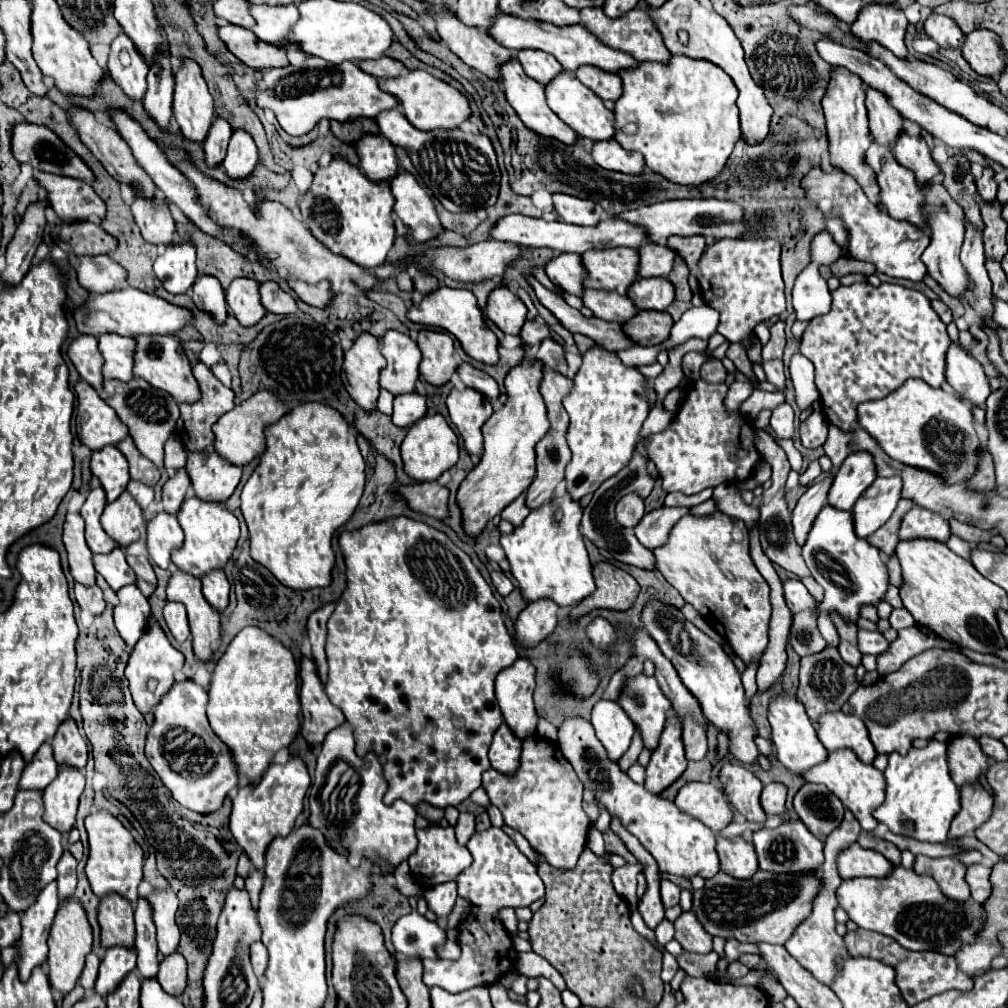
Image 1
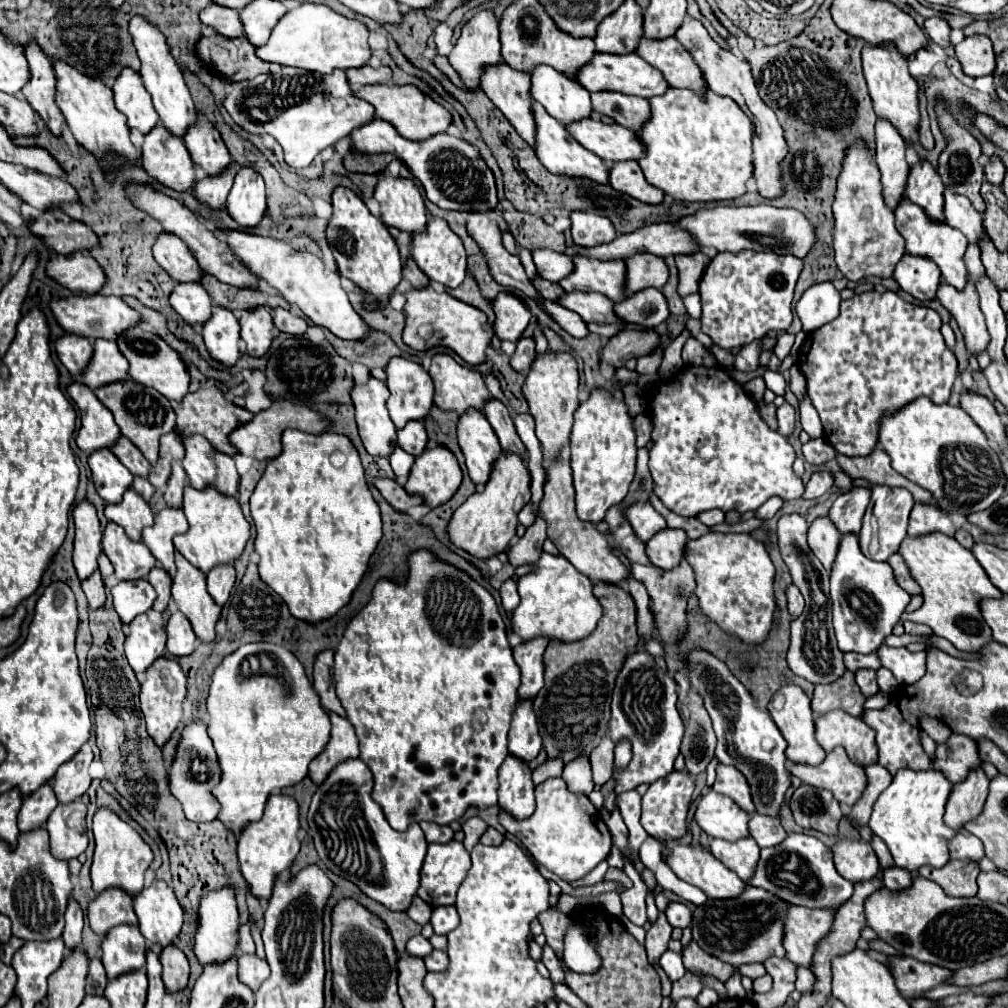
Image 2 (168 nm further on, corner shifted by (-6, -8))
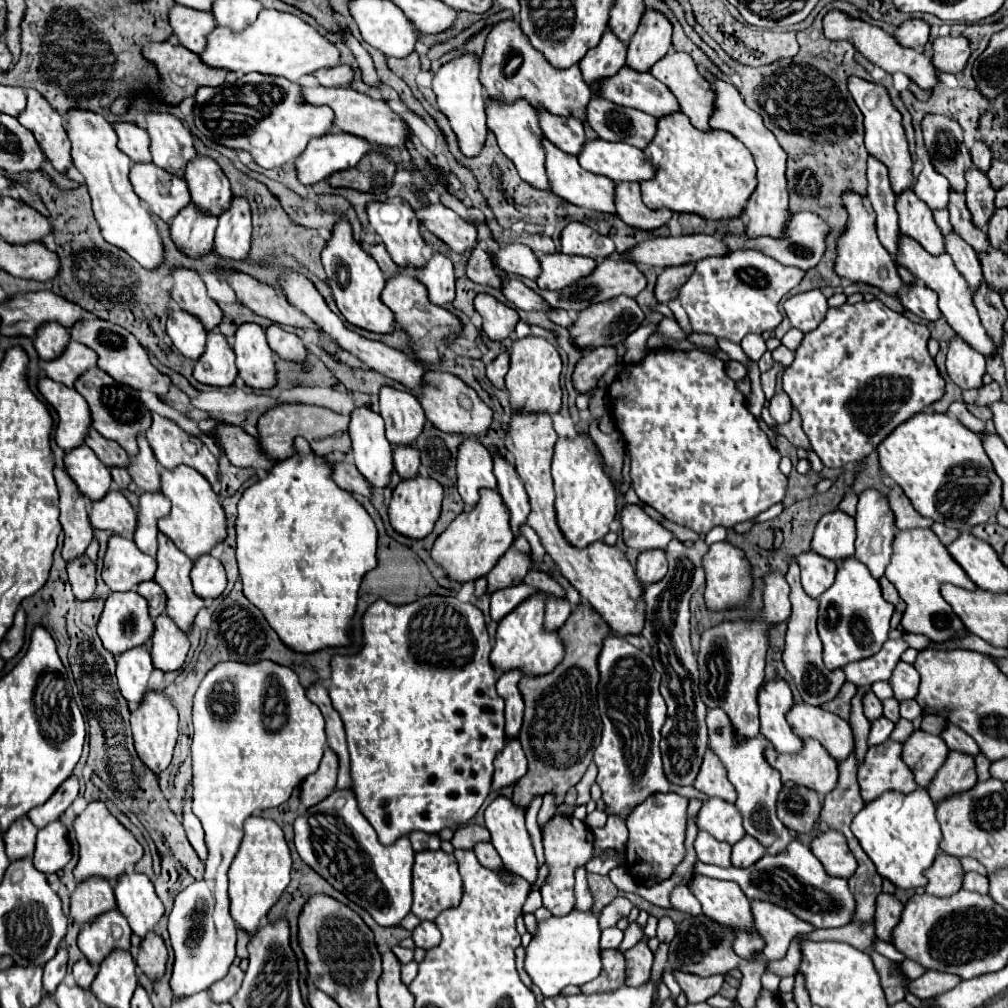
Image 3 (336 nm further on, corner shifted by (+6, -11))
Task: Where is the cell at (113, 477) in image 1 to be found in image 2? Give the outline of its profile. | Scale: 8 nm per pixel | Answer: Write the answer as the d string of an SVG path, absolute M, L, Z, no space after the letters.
M109 448L89 454L89 468L99 496L109 504L121 502L123 492L133 484L133 474L113 456Z

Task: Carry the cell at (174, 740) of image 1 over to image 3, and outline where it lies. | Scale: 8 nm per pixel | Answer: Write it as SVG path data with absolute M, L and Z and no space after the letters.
M189 783L185 787L185 797L183 797L183 813L181 813L181 823L185 827L185 833L189 837L189 843L193 845L193 849L197 851L197 855L205 861L207 859L207 849L205 849L205 841L203 841L203 829L201 829L201 823L199 819L193 815L191 811L191 799L193 795L193 783Z

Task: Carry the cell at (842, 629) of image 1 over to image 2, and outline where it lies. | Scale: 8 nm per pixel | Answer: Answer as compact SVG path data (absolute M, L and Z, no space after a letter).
M857 670L855 680L857 680L857 684L859 684L859 688L861 688L861 692L863 692L865 698L869 698L869 696L873 696L873 694L879 692L877 678L875 678L875 670Z

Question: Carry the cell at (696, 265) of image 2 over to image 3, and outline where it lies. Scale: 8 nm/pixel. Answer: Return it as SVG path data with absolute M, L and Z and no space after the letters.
M679 265L679 267L665 267L659 277L657 277L657 285L655 285L655 297L659 303L669 303L671 299L675 299L679 295L681 285L689 279L689 275L693 273L695 265Z

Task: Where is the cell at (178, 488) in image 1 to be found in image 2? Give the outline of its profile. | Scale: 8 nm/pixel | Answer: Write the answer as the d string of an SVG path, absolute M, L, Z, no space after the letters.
M173 462L171 464L171 476L167 480L167 486L163 490L163 498L167 502L167 506L181 506L183 502L183 486L185 486L185 480L187 474L181 466L181 462Z

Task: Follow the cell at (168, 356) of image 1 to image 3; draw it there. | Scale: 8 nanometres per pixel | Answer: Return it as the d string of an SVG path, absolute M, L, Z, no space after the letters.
M93 315L93 317L89 317L89 321L83 321L81 325L71 329L71 339L83 341L83 345L87 345L93 351L97 351L97 355L99 355L99 369L109 373L115 381L131 385L137 391L151 391L151 393L155 393L159 397L169 391L171 379L151 365L149 353L135 339L135 335L125 331L123 327L113 325L111 321L105 321L105 319L99 319L99 317Z

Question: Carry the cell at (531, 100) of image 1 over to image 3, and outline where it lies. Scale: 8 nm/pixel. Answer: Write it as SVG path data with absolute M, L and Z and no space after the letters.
M543 137L541 141L543 141L543 151L545 151L545 171L547 171L547 177L549 177L551 191L555 195L559 195L561 199L565 199L569 203L581 205L585 209L593 209L593 211L601 211L601 213L617 213L613 209L615 183L609 181L609 177L601 177L601 175L595 175L595 173L589 173L589 171L581 169L575 155L561 151L547 137Z

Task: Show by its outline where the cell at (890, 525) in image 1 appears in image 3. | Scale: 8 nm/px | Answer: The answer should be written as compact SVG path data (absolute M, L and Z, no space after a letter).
M881 577L881 579L879 579L879 585L881 585L881 591L883 591L883 597L885 597L887 601L891 601L897 611L905 611L905 601L899 597L895 585L893 585L887 577Z

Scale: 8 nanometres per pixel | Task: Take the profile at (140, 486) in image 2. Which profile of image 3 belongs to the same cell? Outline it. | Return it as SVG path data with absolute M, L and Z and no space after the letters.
M113 467L113 469L111 469L111 475L113 475L113 481L115 481L115 487L117 487L117 489L121 489L121 491L129 489L129 485L133 483L131 475L129 475L129 473L125 471L125 469L119 469L119 467Z

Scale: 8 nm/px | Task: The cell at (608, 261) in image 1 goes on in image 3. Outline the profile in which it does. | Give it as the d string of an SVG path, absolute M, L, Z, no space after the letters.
M553 253L539 257L541 261L541 277L537 279L539 289L561 291L581 277L587 277L597 267L597 261L589 257L569 257L565 253Z

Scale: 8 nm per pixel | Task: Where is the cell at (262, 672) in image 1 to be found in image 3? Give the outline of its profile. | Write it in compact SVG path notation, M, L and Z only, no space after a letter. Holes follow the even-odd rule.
M223 661L217 663L201 681L195 701L193 701L193 813L199 817L209 857L205 861L205 877L183 889L175 897L173 911L169 915L169 935L171 945L175 949L175 963L171 975L171 989L175 997L185 997L209 989L215 981L225 977L233 959L235 959L235 943L237 943L237 925L229 913L229 895L227 895L227 869L239 849L243 839L243 823L249 815L259 813L269 807L277 807L285 803L291 791L315 769L323 757L327 737L325 737L325 721L315 703L311 703L301 687L293 669L285 665L277 665L273 661L257 661L257 663L241 663L241 661ZM231 681L235 707L231 715L217 715L213 711L213 691L215 685Z

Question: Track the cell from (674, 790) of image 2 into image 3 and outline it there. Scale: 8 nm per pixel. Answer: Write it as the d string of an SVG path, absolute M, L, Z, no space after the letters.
M653 793L641 805L637 805L629 819L629 841L625 847L627 871L633 879L645 881L651 875L657 875L659 881L671 877L673 869L683 861L685 855L685 815L687 815L687 799L677 793Z

